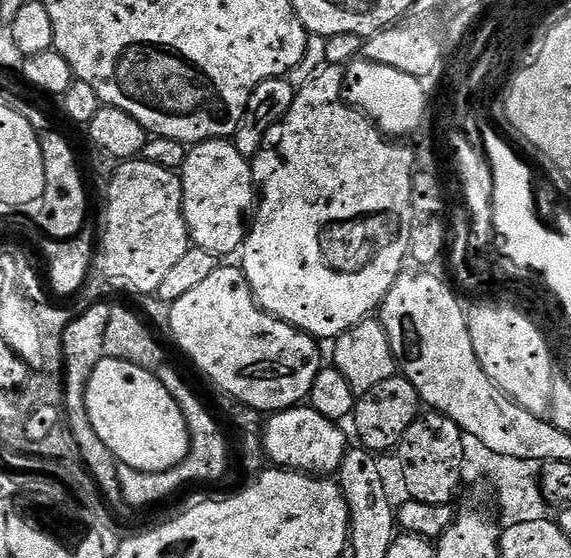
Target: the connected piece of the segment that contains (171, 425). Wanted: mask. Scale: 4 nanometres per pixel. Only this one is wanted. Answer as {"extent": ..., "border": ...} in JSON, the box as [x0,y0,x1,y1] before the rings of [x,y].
{"extent":[85,358,189,472],"border":[[[108,358],[95,366],[95,374],[85,391],[87,418],[95,426],[95,434],[103,438],[103,446],[113,452],[118,462],[144,472],[166,472],[189,453],[189,427],[181,407],[171,398],[160,375],[131,362]]]}

